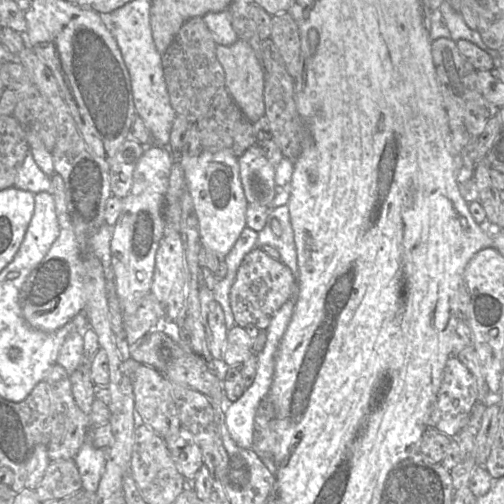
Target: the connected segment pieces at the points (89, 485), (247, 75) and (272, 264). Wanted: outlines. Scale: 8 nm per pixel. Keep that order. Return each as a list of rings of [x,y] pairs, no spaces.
[[[85,440],[74,458],[82,480],[83,491],[97,491],[107,459],[108,449],[96,449],[91,440]]]
[[[242,39],[234,44],[217,45],[216,57],[225,72],[225,89],[251,123],[265,114],[264,86],[265,71],[252,46]]]
[[[255,247],[243,258],[229,293],[230,307],[237,326],[243,328],[255,326],[266,330],[274,314],[289,300],[293,300],[296,292],[297,278],[279,259],[276,260]]]

